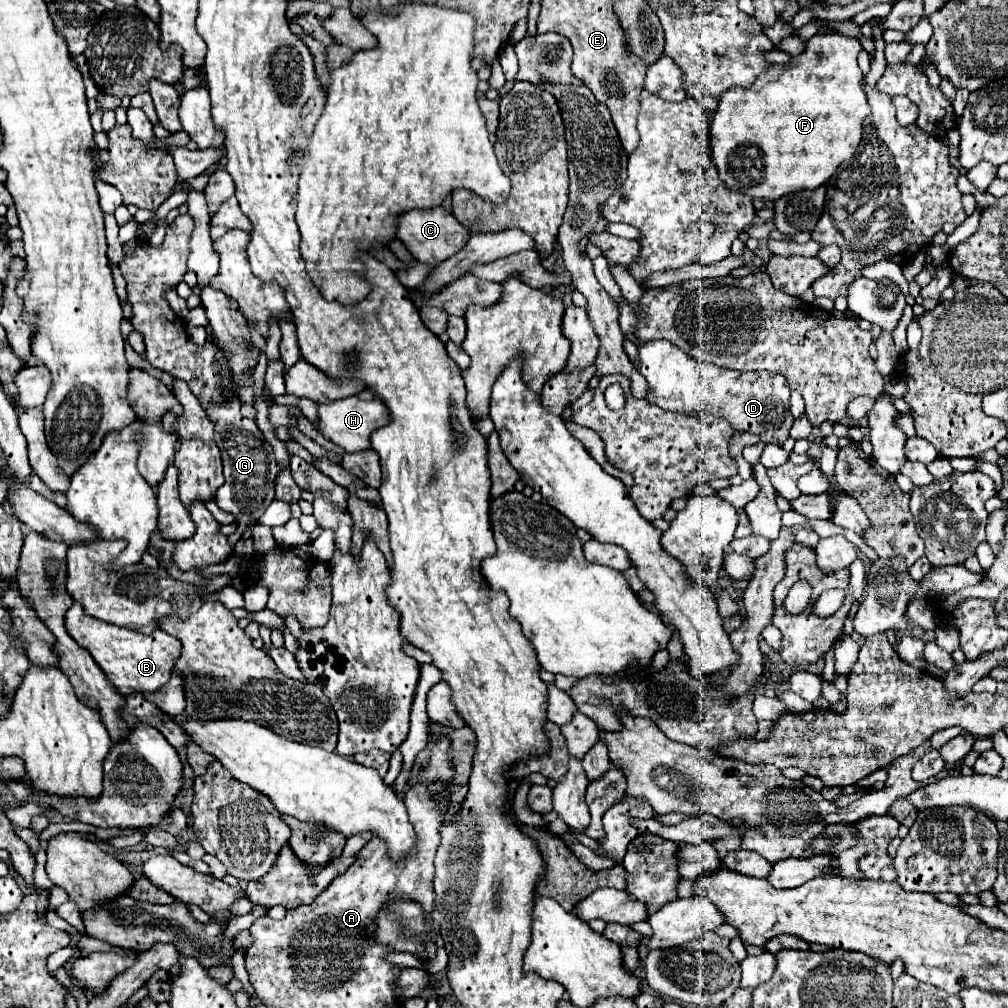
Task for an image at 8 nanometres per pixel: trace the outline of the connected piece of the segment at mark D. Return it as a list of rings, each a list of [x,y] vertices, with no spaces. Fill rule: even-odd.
[[[650,340],[638,346],[638,362],[636,370],[646,378],[648,382],[648,394],[646,400],[650,404],[658,404],[664,410],[686,410],[694,414],[706,414],[712,412],[716,416],[726,418],[734,430],[740,432],[752,432],[758,434],[764,444],[784,444],[788,438],[790,426],[792,426],[792,414],[790,414],[790,388],[786,384],[786,378],[776,372],[738,372],[730,368],[718,368],[714,364],[694,362],[686,352],[682,352],[678,346],[674,346],[668,340]]]

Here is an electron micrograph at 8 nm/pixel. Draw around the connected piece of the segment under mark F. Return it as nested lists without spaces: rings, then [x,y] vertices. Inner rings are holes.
[[[828,32],[828,34],[816,34],[806,42],[806,48],[802,54],[790,58],[788,64],[768,64],[766,70],[758,76],[758,80],[750,86],[750,88],[742,88],[742,86],[734,86],[730,90],[726,90],[720,98],[720,104],[714,112],[712,124],[710,124],[710,148],[712,148],[712,162],[718,166],[718,172],[722,176],[722,180],[732,188],[738,190],[742,194],[750,194],[752,198],[760,198],[760,200],[778,200],[784,194],[796,192],[796,190],[806,190],[806,188],[818,188],[822,184],[828,182],[828,178],[836,172],[836,168],[840,166],[840,162],[848,160],[854,156],[860,140],[862,140],[862,130],[864,130],[864,120],[870,114],[870,106],[866,100],[866,94],[862,90],[862,70],[858,66],[858,54],[862,52],[862,44],[858,38],[850,38],[850,36],[842,36],[838,32]]]

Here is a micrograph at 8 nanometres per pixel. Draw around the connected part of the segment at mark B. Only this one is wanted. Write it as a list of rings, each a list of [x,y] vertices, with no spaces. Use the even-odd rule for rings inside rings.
[[[74,602],[74,606],[70,606],[70,610],[66,612],[66,630],[70,630],[70,636],[80,646],[86,646],[86,650],[90,650],[92,658],[98,662],[98,666],[102,666],[108,682],[122,696],[130,696],[134,692],[158,692],[162,684],[168,682],[174,662],[178,660],[182,650],[182,642],[160,628],[156,628],[148,636],[128,628],[118,628],[98,618],[86,616],[78,602]]]

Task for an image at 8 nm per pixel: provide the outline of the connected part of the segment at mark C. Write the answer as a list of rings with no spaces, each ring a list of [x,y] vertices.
[[[434,206],[430,210],[416,208],[402,212],[396,222],[396,238],[404,242],[404,246],[416,260],[436,266],[438,262],[454,256],[466,244],[466,238],[470,238],[470,234],[464,226],[460,226],[460,222],[454,218],[452,212],[448,212],[442,206]]]

